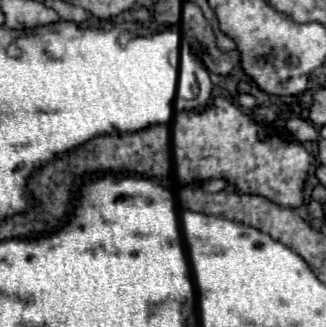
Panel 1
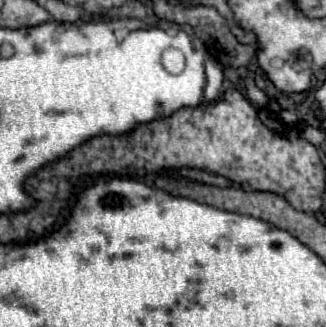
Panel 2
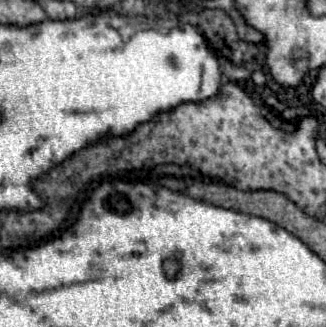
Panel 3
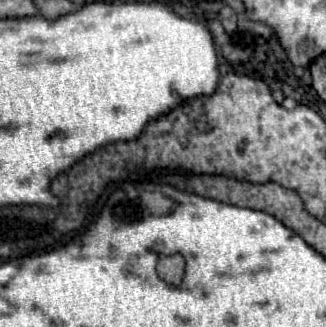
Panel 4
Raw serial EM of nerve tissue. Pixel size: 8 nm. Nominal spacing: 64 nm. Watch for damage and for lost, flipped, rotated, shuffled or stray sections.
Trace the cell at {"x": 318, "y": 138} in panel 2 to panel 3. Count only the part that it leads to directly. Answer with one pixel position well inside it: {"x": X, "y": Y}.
{"x": 325, "y": 153}

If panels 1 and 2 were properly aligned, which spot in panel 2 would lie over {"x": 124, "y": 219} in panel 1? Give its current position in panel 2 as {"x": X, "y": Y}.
{"x": 111, "y": 220}

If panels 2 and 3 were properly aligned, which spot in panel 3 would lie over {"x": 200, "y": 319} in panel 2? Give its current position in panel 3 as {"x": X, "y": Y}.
{"x": 200, "y": 319}

